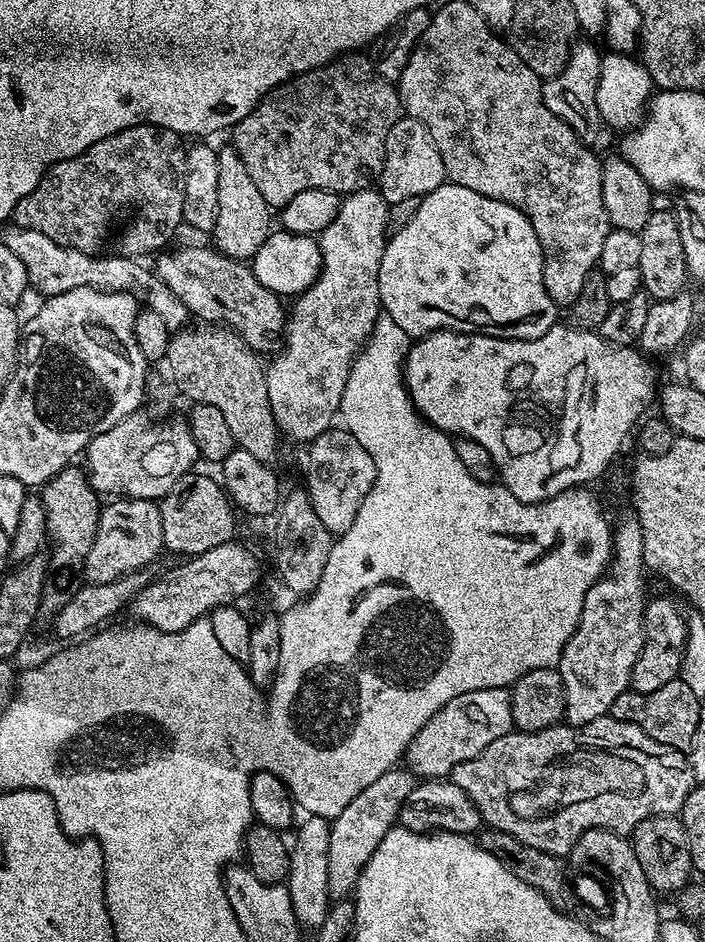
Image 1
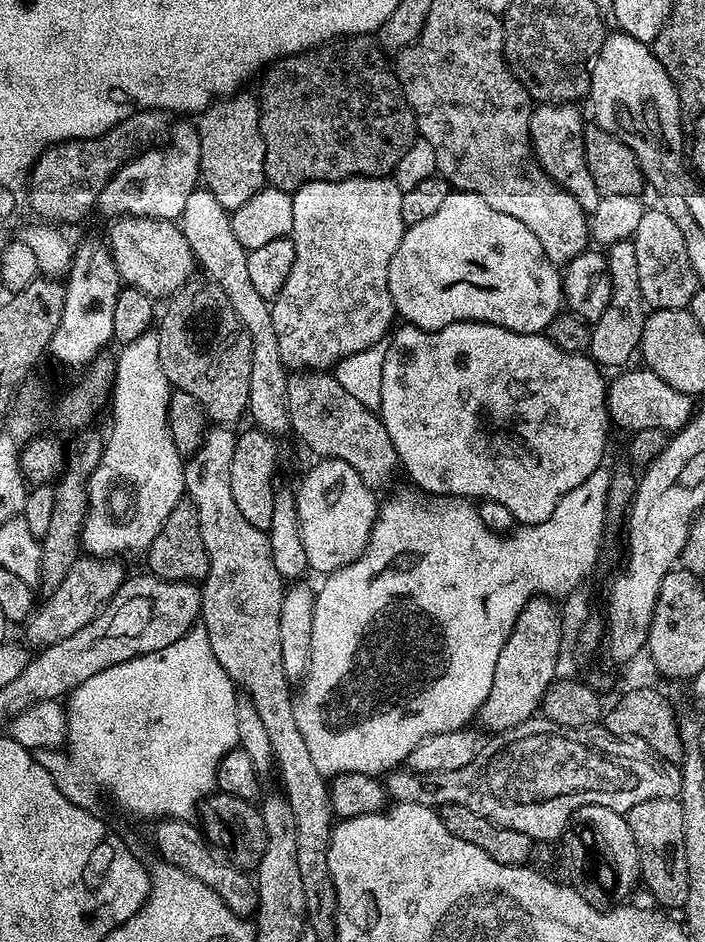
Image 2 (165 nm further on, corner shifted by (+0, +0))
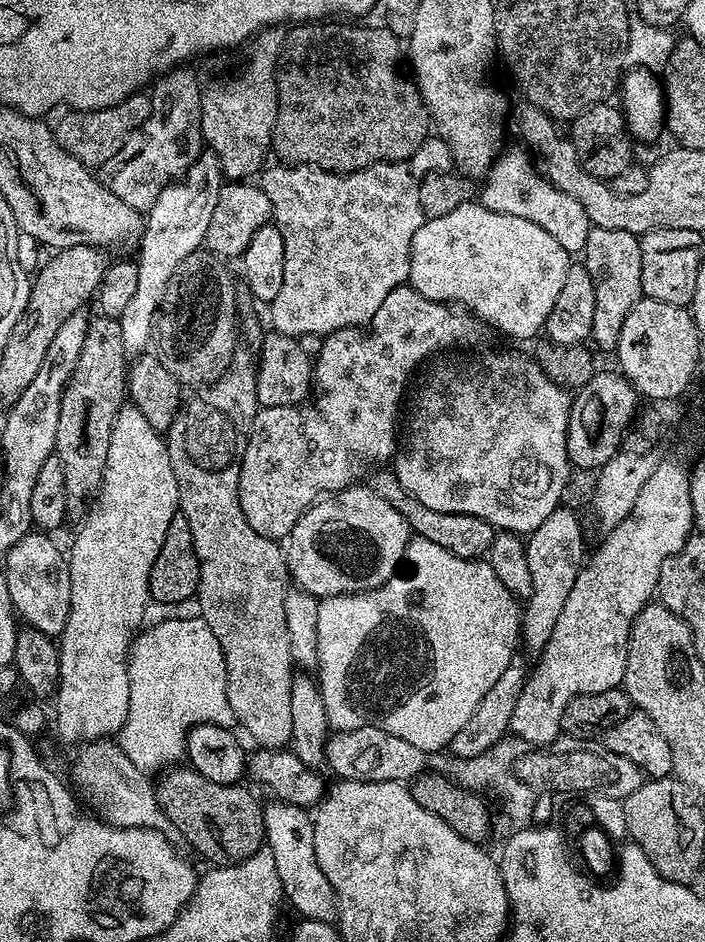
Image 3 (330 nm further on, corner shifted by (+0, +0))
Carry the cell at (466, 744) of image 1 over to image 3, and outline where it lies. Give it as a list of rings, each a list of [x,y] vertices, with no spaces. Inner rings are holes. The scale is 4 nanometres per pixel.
[[[567,506],[552,511],[550,518],[527,537],[532,592],[526,597],[528,605],[522,608],[519,635],[524,636],[524,644],[533,654],[543,652],[546,642],[550,642],[550,634],[554,634],[554,625],[562,615],[562,606],[566,606],[566,598],[570,598],[574,578],[578,578],[585,559],[583,540],[580,522]]]

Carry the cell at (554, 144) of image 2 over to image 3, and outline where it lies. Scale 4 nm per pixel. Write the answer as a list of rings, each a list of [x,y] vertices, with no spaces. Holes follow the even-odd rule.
[[[523,151],[520,152],[514,153],[513,156],[504,154],[497,159],[492,171],[483,181],[484,186],[482,184],[479,189],[479,204],[486,210],[494,210],[494,214],[526,218],[526,222],[542,226],[542,230],[546,230],[546,234],[550,234],[550,238],[554,238],[554,242],[558,242],[562,250],[570,254],[583,253],[590,227],[586,210],[582,210],[580,203],[570,198],[570,194],[549,184],[534,167],[533,161]]]

